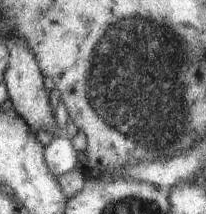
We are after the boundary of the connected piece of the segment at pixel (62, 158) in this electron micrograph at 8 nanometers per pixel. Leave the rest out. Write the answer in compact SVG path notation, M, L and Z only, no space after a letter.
M61 134L54 135L44 147L44 161L54 177L70 173L82 163L81 154L74 149L71 139Z

